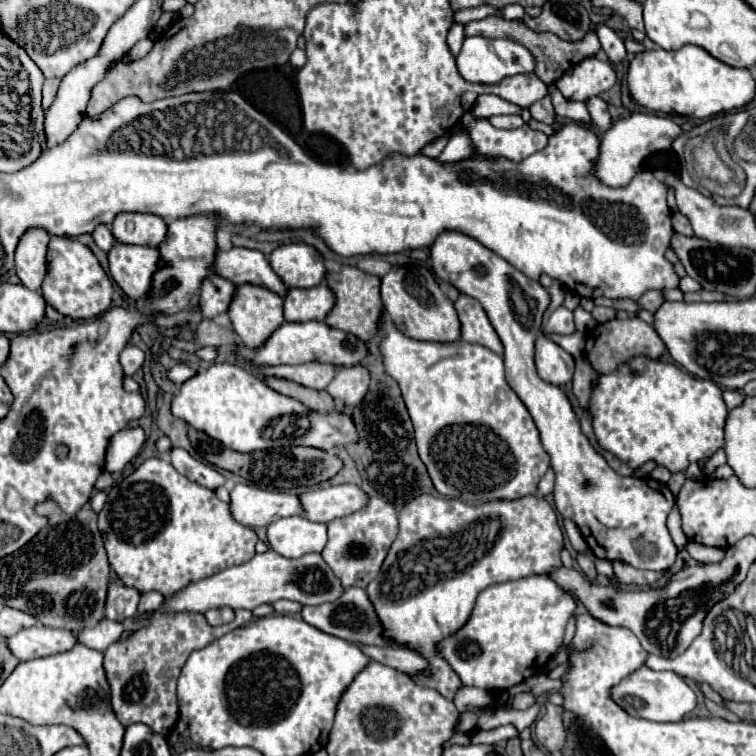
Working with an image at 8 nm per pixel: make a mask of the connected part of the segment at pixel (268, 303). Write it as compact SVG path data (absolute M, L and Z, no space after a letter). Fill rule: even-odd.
M237 286L237 294L229 306L229 318L241 344L257 350L285 324L283 298L261 286Z

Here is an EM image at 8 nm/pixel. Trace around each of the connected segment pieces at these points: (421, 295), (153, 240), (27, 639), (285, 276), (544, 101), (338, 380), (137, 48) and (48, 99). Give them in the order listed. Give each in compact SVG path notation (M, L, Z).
M395 266L381 278L381 298L387 316L409 338L421 342L457 342L461 340L461 324L453 302L441 292L435 276L419 266Z
M121 212L115 216L111 232L121 244L141 244L155 248L167 236L167 224L155 214Z
M37 624L7 638L7 642L11 646L11 652L19 660L33 660L71 650L77 644L77 636L69 630L47 628L43 624Z
M293 242L273 250L271 268L289 288L313 288L325 280L323 256L309 244Z
M547 94L545 98L541 98L539 102L535 102L531 108L529 108L531 116L539 122L545 122L545 124L553 124L555 122L555 112L553 112L553 102L551 102L551 96Z
M365 366L339 368L335 378L329 382L327 392L347 408L359 406L369 388L369 370Z
M145 38L145 40L137 42L137 44L127 52L127 54L123 54L117 62L113 62L113 64L111 64L111 68L115 68L117 64L131 64L131 62L135 62L135 60L141 60L143 56L147 56L147 54L149 54L151 46L153 46L153 42L151 42L149 38Z
M47 78L43 84L43 108L49 108L55 100L58 88L60 85L60 79Z

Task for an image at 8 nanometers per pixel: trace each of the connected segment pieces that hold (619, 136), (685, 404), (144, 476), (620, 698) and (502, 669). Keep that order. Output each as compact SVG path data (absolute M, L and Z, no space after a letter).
M631 114L629 118L621 118L619 122L615 122L603 136L601 136L601 144L599 144L599 158L593 164L593 176L611 188L623 188L627 186L643 158L649 156L649 152L657 152L657 150L667 150L671 146L671 142L681 134L681 128L671 122L669 118L663 116L655 116L655 114Z
M639 356L633 358L629 364L621 364L617 372L599 376L591 396L589 412L593 414L593 428L599 444L619 456L631 468L655 460L659 466L665 466L671 472L685 472L691 462L705 460L713 456L719 448L723 448L723 426L727 406L721 398L721 390L711 380L695 378L675 364L653 362L649 358Z
M161 458L145 460L121 484L109 488L107 504L99 512L99 532L103 534L109 564L117 578L139 590L141 594L157 590L163 596L173 596L187 588L191 582L215 576L225 568L249 562L255 556L257 534L231 518L227 504L221 502L213 490L179 474L171 462Z
M641 666L639 670L635 670L627 678L623 678L619 684L615 684L609 690L609 696L629 716L645 718L645 720L653 720L653 722L679 722L697 704L695 692L687 686L687 682L683 678L679 678L675 672L655 672L647 666Z
M527 576L493 584L479 594L467 626L441 642L441 654L465 686L511 688L545 670L563 644L565 626L575 608L577 600L571 592L563 590L549 576Z

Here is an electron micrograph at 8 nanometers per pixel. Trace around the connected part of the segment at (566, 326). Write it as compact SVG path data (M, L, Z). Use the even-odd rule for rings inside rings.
M559 306L549 322L547 322L547 332L549 334L573 334L575 332L575 324L573 324L573 312L567 310L565 306Z

